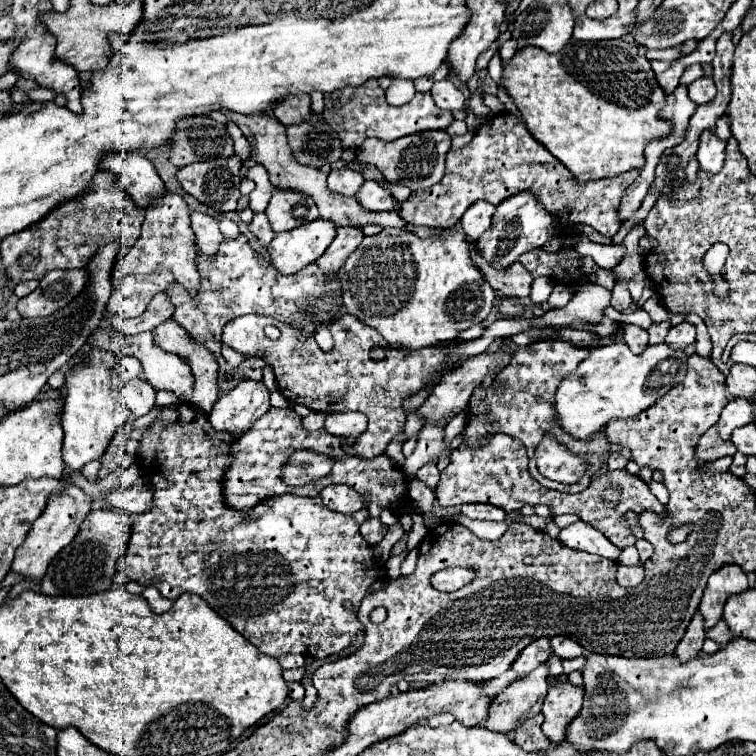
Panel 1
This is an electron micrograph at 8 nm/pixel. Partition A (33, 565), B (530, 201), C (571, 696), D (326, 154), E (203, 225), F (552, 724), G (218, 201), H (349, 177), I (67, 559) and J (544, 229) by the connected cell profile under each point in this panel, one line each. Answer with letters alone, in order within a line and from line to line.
A
B J
C F
D
E
G
H
I

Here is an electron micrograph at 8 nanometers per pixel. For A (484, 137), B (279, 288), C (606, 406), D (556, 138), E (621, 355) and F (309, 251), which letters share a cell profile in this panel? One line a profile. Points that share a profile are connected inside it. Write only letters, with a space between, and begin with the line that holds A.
A
B
C E
D
F

